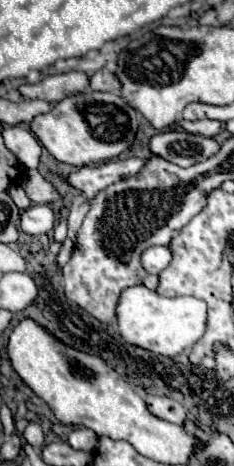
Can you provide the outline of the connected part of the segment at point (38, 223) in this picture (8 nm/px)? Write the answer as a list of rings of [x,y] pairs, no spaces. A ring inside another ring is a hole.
[[[31,205],[21,213],[19,229],[29,235],[47,233],[55,225],[55,211],[49,205]]]

